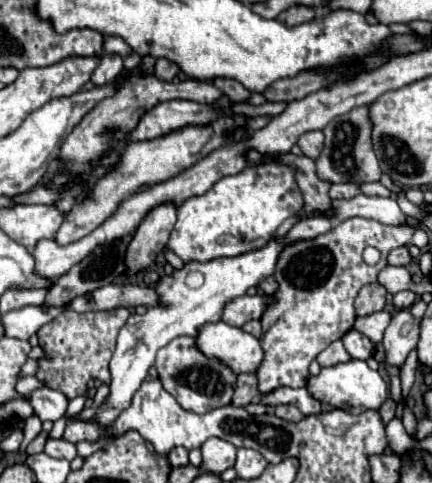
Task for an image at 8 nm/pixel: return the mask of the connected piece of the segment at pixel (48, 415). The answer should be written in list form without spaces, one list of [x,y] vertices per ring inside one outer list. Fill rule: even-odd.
[[[42,387],[32,391],[32,409],[40,421],[46,419],[58,421],[66,413],[66,407],[68,407],[68,399],[64,397],[64,393],[56,389]]]

